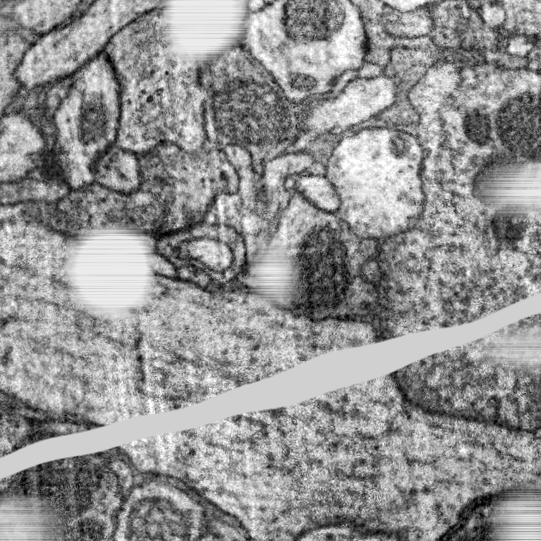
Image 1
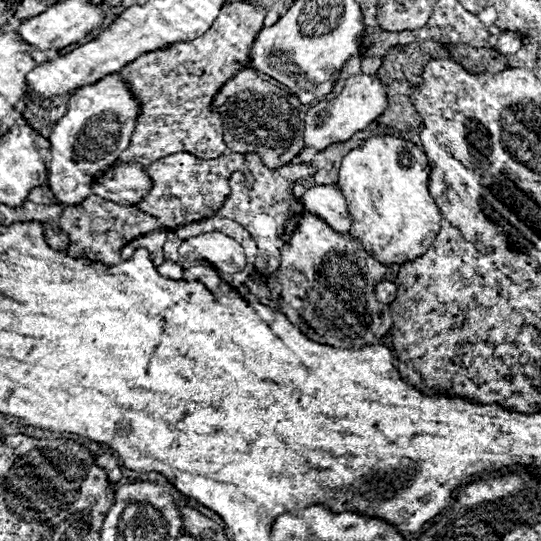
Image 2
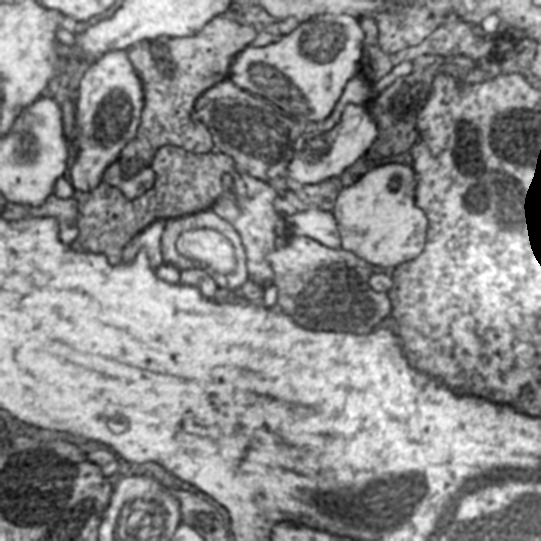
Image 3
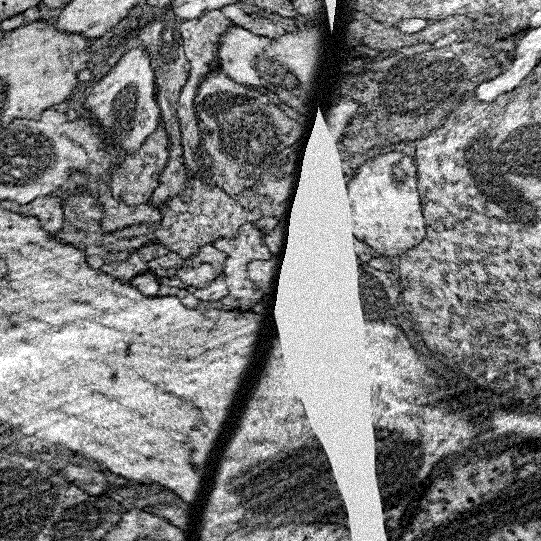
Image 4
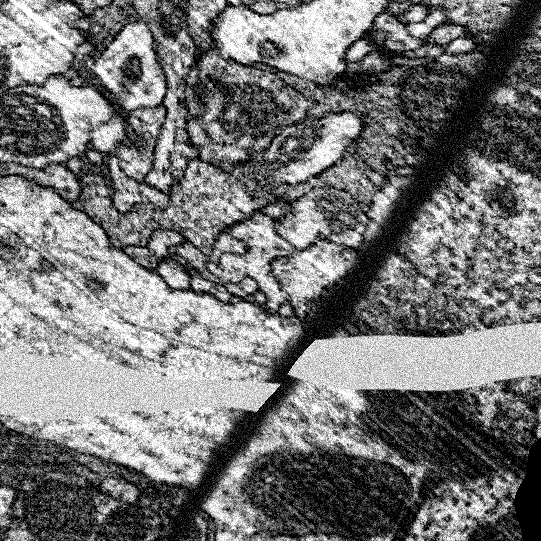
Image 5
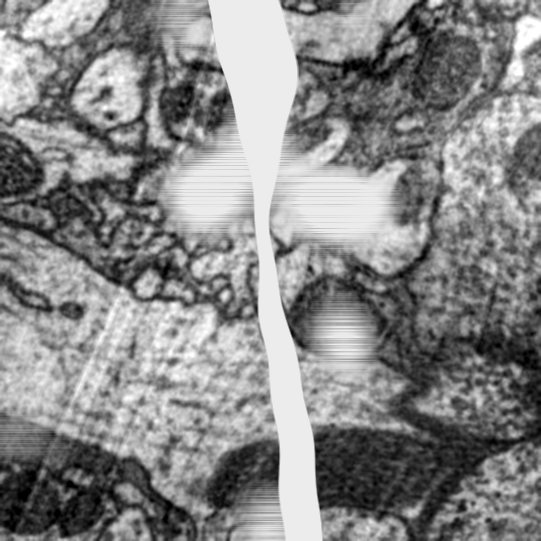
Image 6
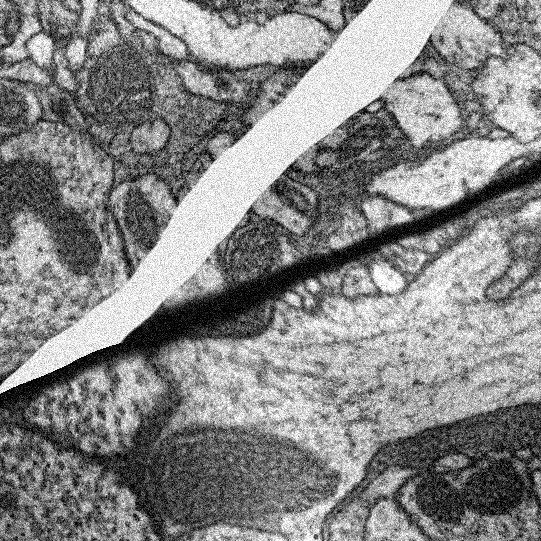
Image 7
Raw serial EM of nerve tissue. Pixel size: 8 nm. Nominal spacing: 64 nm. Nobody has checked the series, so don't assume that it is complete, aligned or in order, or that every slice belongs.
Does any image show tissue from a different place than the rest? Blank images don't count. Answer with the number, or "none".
none

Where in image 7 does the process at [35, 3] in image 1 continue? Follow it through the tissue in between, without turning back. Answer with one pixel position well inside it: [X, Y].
[458, 34]

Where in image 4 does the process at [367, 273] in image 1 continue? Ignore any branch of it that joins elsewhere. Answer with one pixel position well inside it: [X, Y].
[383, 265]

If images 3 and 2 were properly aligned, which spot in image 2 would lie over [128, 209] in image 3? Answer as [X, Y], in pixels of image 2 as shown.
[122, 218]

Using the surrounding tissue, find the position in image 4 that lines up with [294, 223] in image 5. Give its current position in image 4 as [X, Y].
[273, 237]

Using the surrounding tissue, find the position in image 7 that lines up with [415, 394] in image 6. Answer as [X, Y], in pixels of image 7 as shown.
[148, 371]

